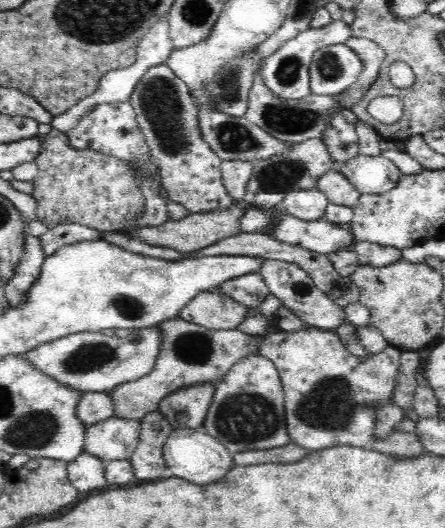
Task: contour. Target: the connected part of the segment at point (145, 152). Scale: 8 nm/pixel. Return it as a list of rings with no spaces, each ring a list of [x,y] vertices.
[[[129,101],[115,103],[102,103],[82,119],[82,123],[70,131],[67,135],[68,143],[76,149],[94,149],[107,157],[116,157],[120,161],[126,161],[139,172],[139,188],[145,199],[144,215],[133,224],[127,225],[126,230],[132,230],[137,226],[163,225],[169,219],[166,194],[161,185],[159,168],[152,155],[149,153],[148,144],[141,133],[137,118]]]

